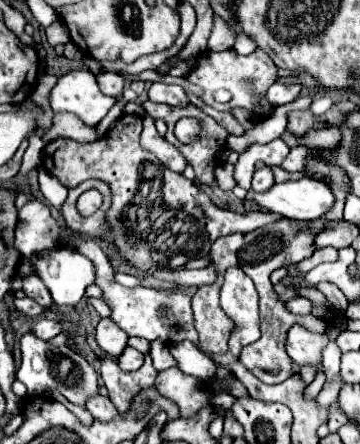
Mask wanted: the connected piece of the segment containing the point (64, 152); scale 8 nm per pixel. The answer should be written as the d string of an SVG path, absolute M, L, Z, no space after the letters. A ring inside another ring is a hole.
M121 114L109 132L93 142L79 144L75 140L53 140L43 148L41 164L68 189L85 180L101 180L109 184L113 198L105 220L111 228L115 252L131 266L147 272L149 262L177 270L193 258L203 258L211 244L225 234L253 232L255 228L269 226L279 220L271 212L237 214L217 208L211 198L189 182L183 174L165 168L157 156L139 146L143 120L137 114Z

